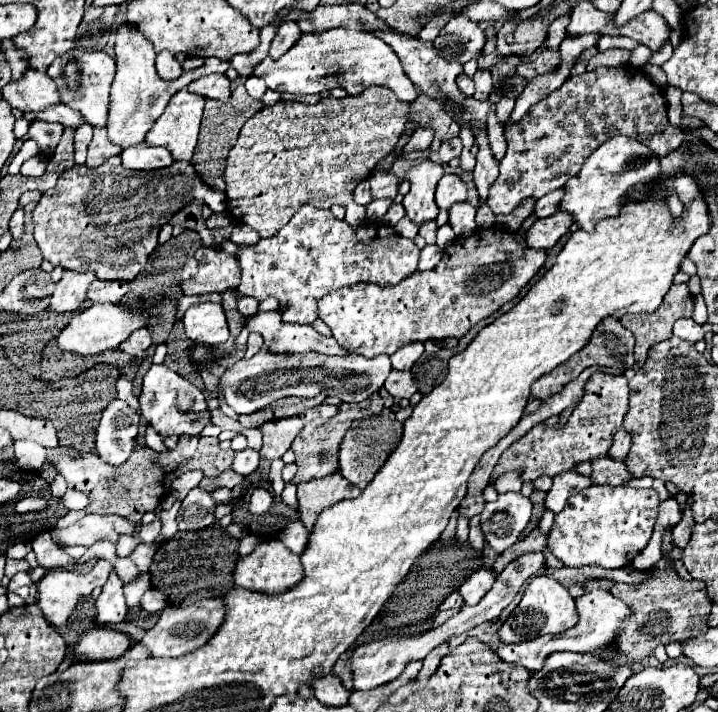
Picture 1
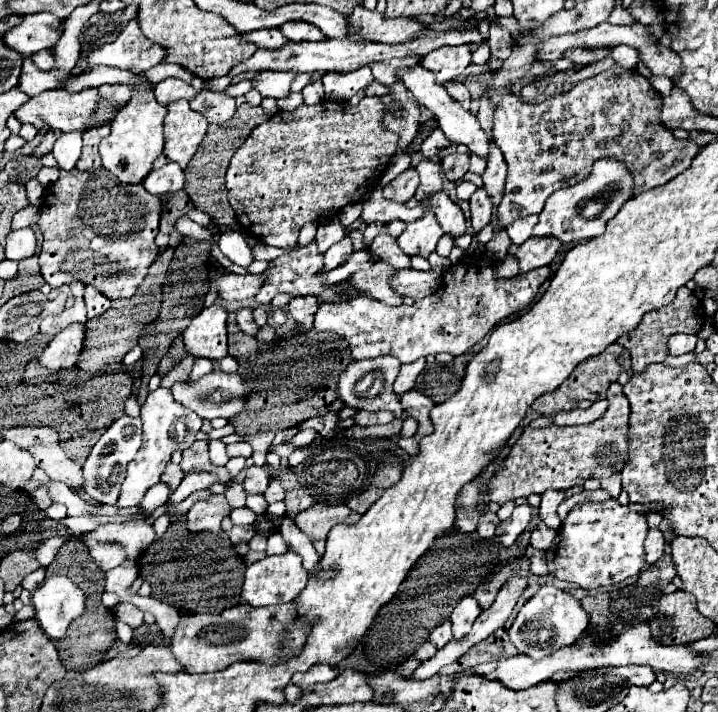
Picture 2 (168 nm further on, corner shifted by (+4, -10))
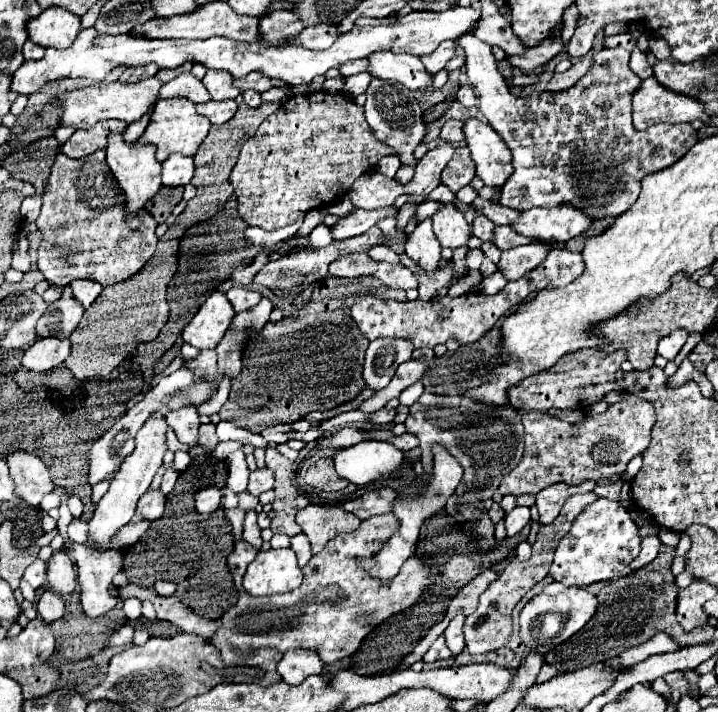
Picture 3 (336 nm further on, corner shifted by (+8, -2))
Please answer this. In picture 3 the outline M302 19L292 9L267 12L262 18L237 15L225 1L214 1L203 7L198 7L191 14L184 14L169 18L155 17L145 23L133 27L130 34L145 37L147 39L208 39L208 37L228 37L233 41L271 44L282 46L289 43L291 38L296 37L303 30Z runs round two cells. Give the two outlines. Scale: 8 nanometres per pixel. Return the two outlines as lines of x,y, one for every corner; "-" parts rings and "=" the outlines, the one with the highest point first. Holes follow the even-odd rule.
214,1
207,3
203,7
198,7
191,14
184,14
169,18
155,17
145,23
133,27
130,34
145,37
147,39
208,39
208,37
220,36
228,37
233,41
260,43
267,45
268,42
260,39
259,32
260,19
237,15
225,1
=
292,9
267,12
260,18
260,39
271,46
282,46
299,35
303,25
302,19

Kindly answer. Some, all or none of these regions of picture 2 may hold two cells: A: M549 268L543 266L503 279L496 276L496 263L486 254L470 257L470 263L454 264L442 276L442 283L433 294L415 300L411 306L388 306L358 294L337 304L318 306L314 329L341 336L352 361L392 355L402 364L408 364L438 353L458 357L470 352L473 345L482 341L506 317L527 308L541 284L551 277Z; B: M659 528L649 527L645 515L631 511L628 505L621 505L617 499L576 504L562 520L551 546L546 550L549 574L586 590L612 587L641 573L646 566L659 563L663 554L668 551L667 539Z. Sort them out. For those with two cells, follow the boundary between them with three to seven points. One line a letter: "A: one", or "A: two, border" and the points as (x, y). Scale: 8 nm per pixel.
A: one
B: two, border (648, 526), (643, 543), (647, 565)

